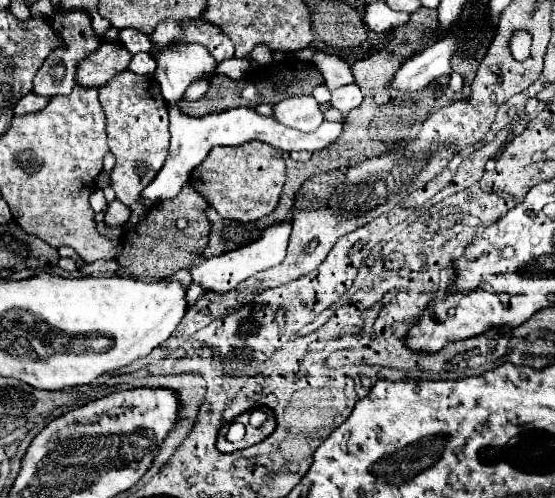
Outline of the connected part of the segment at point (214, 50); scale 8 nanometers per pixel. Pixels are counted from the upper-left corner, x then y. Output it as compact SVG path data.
M195 18L191 22L161 22L149 38L155 42L155 50L159 50L159 46L171 46L171 42L195 42L205 46L215 62L233 56L233 42L219 30L219 26L205 18Z

